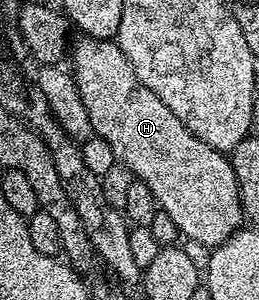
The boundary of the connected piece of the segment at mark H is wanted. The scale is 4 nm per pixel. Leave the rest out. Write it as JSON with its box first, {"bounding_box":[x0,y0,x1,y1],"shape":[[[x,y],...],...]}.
{"bounding_box":[71,38,243,249],"shape":[[[88,38],[80,39],[79,42],[74,54],[73,51],[71,54],[71,71],[91,117],[93,135],[102,136],[107,146],[111,146],[117,161],[125,164],[133,171],[136,179],[142,180],[151,189],[160,211],[171,214],[171,222],[175,222],[184,239],[194,239],[210,249],[231,239],[233,233],[242,227],[243,213],[230,157],[226,153],[216,152],[195,138],[191,130],[187,130],[187,126],[175,118],[173,111],[151,90],[147,90],[143,82],[139,82],[135,70],[131,70],[131,62],[127,62],[123,50],[116,42]]]}

